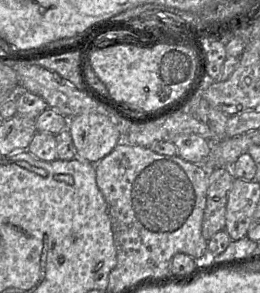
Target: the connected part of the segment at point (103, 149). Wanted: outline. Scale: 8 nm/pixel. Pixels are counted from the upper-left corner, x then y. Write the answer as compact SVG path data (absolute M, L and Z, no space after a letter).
M100 113L82 114L69 120L68 131L76 149L76 157L83 161L97 164L110 154L121 142L121 133L107 115Z

